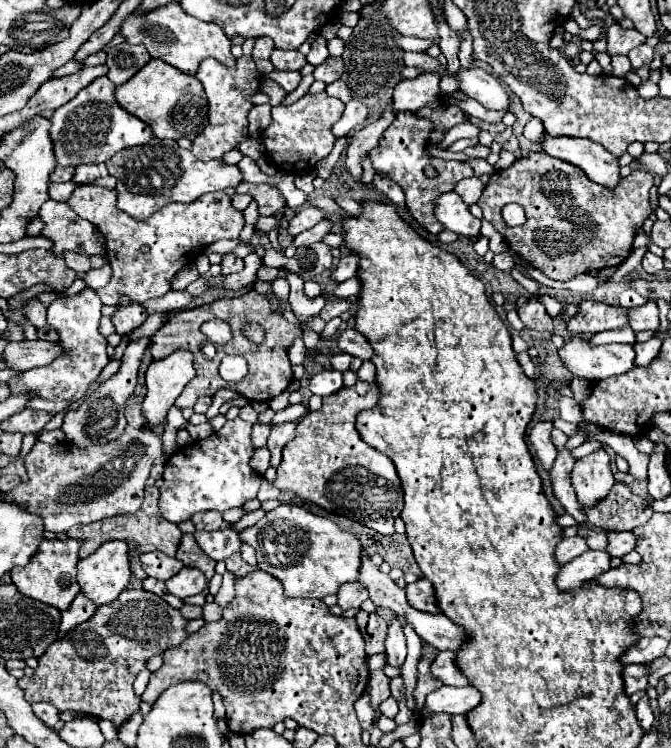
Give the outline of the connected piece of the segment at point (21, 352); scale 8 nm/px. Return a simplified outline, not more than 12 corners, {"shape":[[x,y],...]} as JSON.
{"shape":[[9,342],[1,358],[25,372],[51,364],[63,352],[57,342]]}

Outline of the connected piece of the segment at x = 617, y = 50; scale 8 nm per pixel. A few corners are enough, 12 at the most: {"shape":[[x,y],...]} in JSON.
{"shape":[[613,23],[607,32],[607,52],[627,54],[645,42],[635,29]]}

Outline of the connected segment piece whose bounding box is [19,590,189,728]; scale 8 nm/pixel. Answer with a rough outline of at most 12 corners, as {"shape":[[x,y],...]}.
{"shape":[[123,590],[55,640],[19,688],[121,728],[151,656],[189,636]]}

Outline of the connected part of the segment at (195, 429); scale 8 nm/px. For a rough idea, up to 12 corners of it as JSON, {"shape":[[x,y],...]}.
{"shape":[[209,421],[186,429],[193,441],[203,440],[214,432]]}

